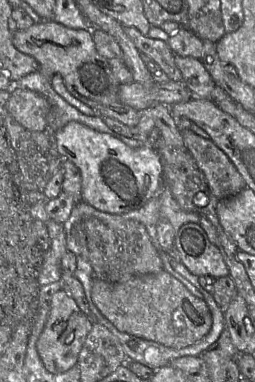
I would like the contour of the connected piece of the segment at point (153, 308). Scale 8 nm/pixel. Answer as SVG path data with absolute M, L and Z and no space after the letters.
M165 270L111 283L93 278L92 300L101 314L119 331L181 349L201 341L211 330L212 313L202 298L193 295Z

